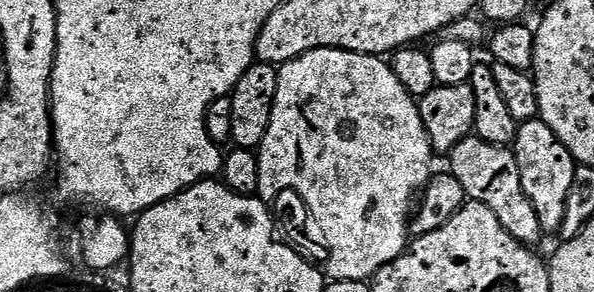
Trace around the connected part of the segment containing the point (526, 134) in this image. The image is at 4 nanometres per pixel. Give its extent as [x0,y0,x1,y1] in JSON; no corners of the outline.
[512,117,576,231]

